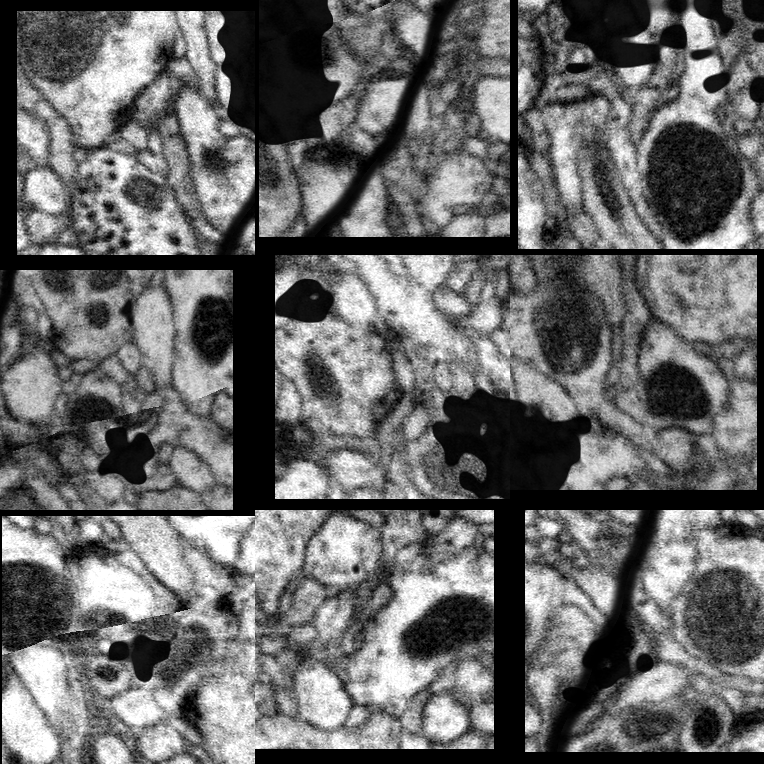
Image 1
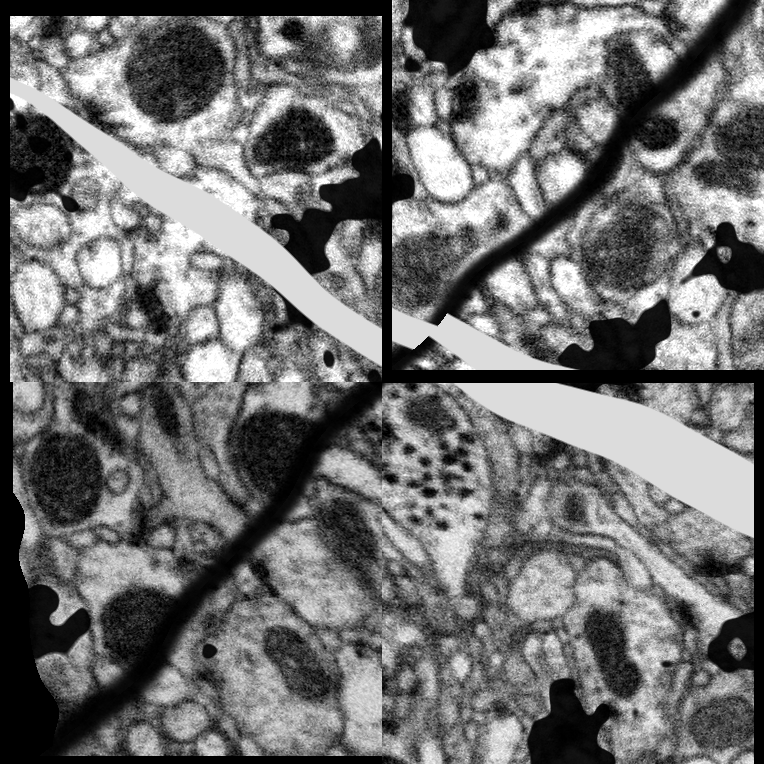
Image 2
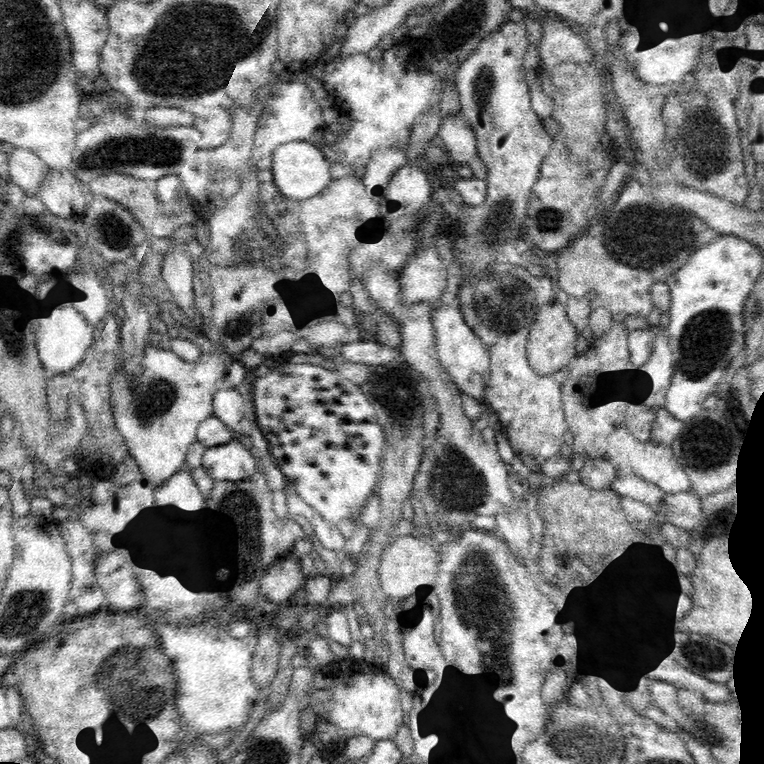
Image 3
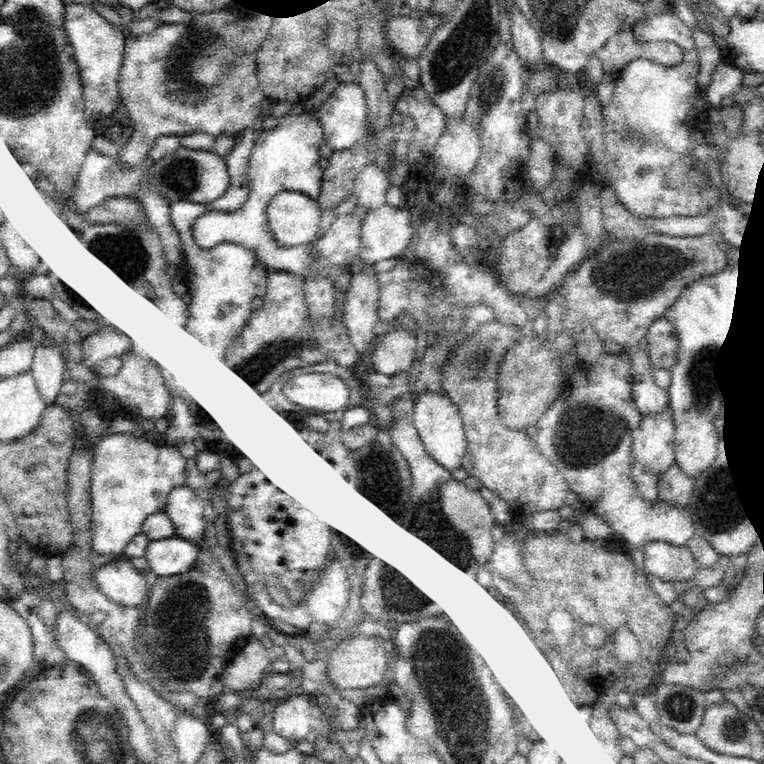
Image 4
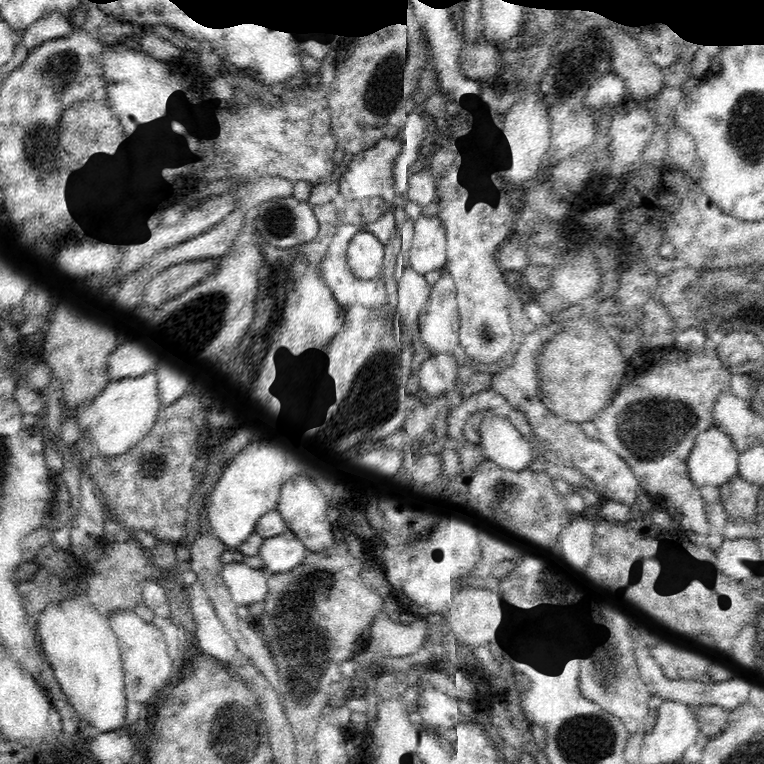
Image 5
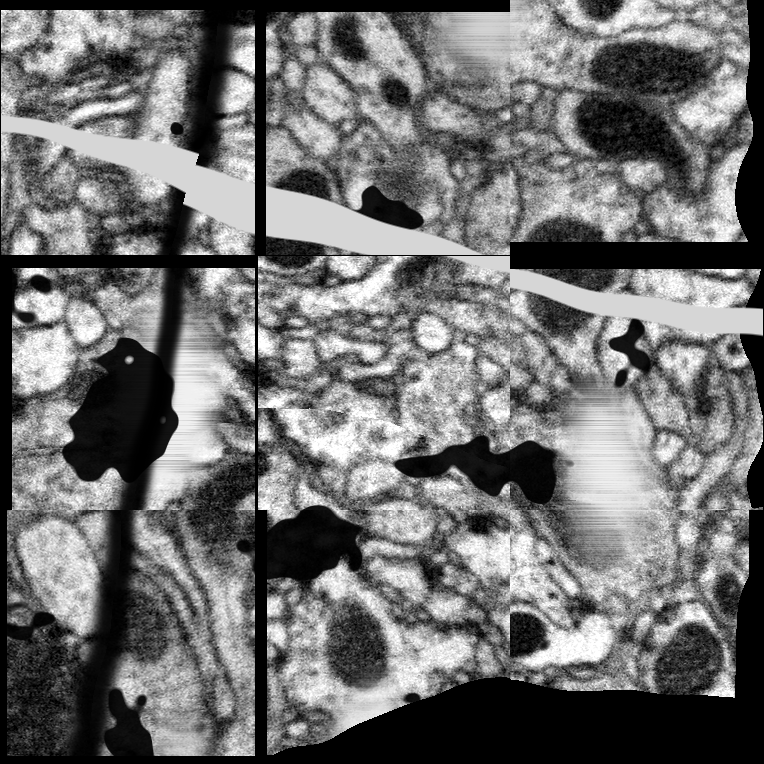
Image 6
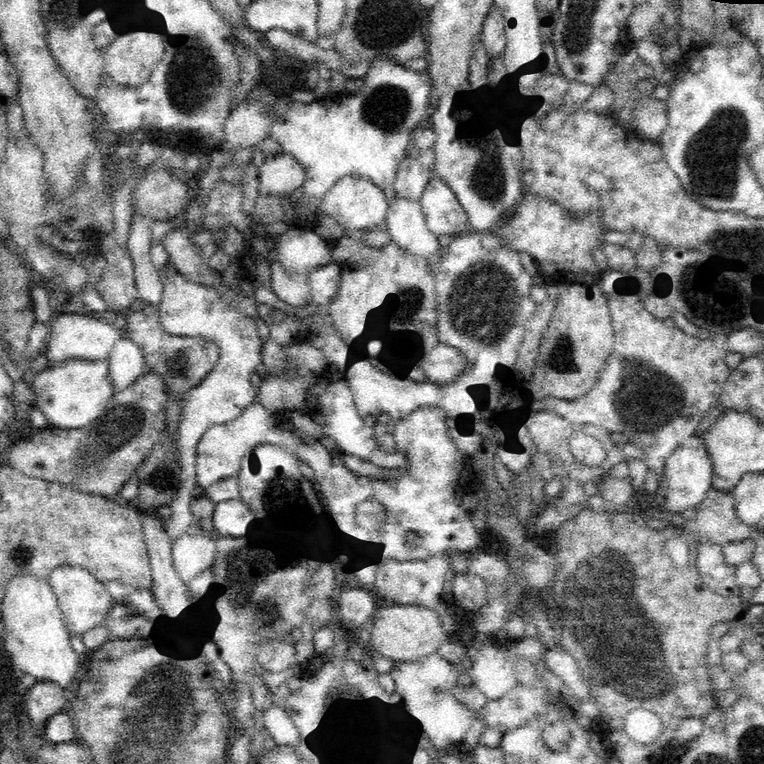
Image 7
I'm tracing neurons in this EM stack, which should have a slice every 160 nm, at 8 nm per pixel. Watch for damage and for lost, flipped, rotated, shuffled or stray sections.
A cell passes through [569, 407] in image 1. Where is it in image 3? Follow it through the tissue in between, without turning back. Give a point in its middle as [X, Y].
[27, 171]

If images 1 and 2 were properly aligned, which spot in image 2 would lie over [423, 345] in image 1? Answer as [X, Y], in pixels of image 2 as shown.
[698, 620]

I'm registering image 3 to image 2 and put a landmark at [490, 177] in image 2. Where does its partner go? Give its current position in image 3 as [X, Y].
[345, 180]

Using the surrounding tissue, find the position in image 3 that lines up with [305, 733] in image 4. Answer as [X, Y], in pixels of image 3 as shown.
[353, 640]

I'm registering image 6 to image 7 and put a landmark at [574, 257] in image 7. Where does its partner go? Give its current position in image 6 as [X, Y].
[485, 135]

